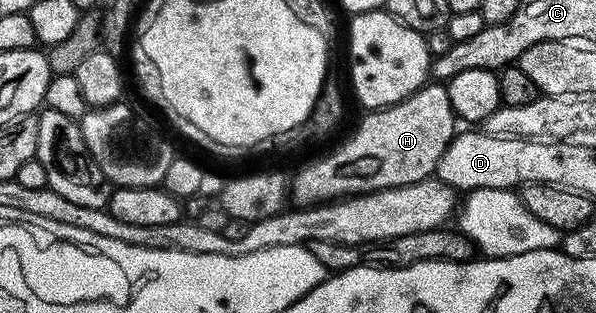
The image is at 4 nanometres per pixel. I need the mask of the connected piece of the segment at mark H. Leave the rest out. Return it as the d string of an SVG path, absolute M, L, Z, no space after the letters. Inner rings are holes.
M427 83L422 88L415 91L412 95L408 95L400 103L395 105L389 105L386 109L376 109L365 114L366 118L355 127L350 133L350 138L347 141L342 141L338 146L335 147L331 153L326 153L323 157L318 157L315 161L310 161L298 174L295 175L294 181L292 177L292 193L299 197L299 202L305 203L307 206L321 205L323 203L332 203L337 199L345 199L355 195L361 195L364 193L374 193L378 189L395 189L401 185L411 185L417 181L425 181L437 170L440 159L444 155L444 151L451 143L454 142L456 136L456 118L452 111L452 99L448 99L448 91L446 90L445 84L442 83Z

